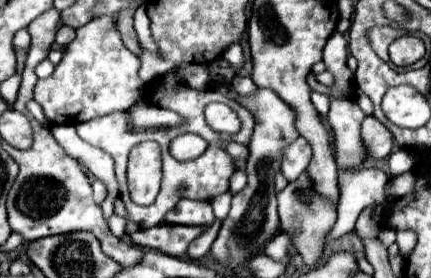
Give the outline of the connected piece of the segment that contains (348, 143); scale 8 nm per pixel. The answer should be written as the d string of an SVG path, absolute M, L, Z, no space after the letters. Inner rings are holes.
M313 73L307 77L307 83L311 85L311 91L325 93L331 99L331 111L327 115L329 125L335 133L335 161L337 167L349 169L357 167L365 159L365 147L361 143L359 127L363 121L363 111L359 105L351 99L335 99L331 97L329 89L325 85L319 85L313 79Z

